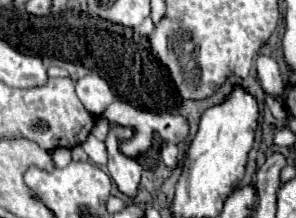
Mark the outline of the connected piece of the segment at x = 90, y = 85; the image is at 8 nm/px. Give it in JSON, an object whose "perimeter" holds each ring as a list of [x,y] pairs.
{"perimeter":[[[98,74],[76,80],[76,96],[92,116],[100,116],[114,102],[110,86]]]}

